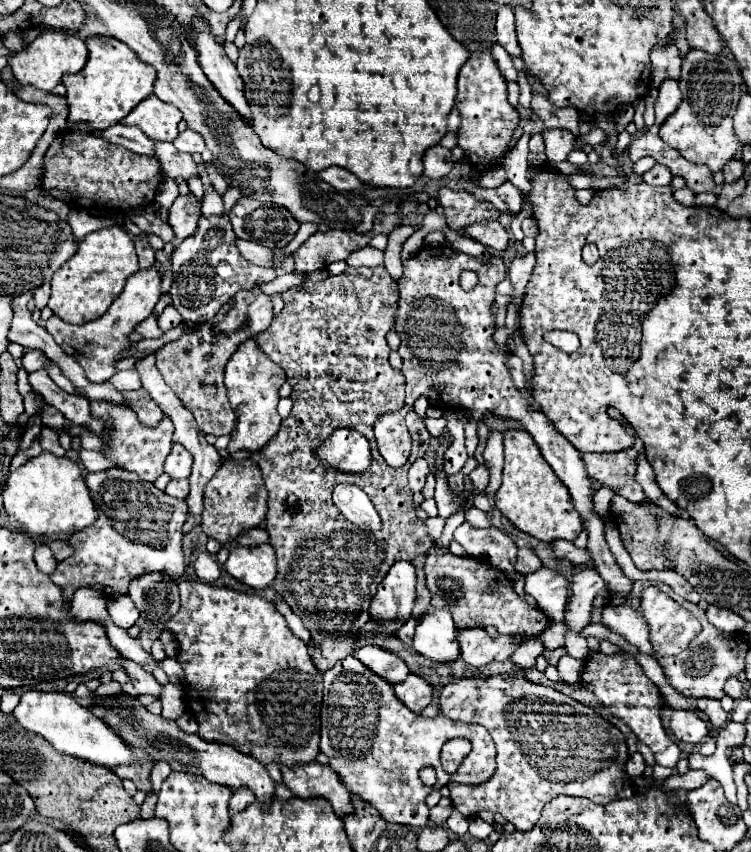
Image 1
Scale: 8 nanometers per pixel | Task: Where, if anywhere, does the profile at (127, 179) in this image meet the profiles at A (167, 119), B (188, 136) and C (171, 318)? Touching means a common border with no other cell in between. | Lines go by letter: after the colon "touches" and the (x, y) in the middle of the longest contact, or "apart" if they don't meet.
A: apart
B: apart
C: apart

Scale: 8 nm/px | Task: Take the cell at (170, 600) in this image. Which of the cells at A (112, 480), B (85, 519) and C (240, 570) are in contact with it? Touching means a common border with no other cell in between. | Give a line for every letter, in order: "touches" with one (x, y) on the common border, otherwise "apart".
A: touches (151, 572)
B: apart
C: apart

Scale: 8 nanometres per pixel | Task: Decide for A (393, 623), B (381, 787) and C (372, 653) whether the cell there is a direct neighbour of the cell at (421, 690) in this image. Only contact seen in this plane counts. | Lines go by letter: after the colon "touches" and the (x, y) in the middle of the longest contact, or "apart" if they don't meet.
A: apart
B: touches (404, 703)
C: touches (402, 680)

